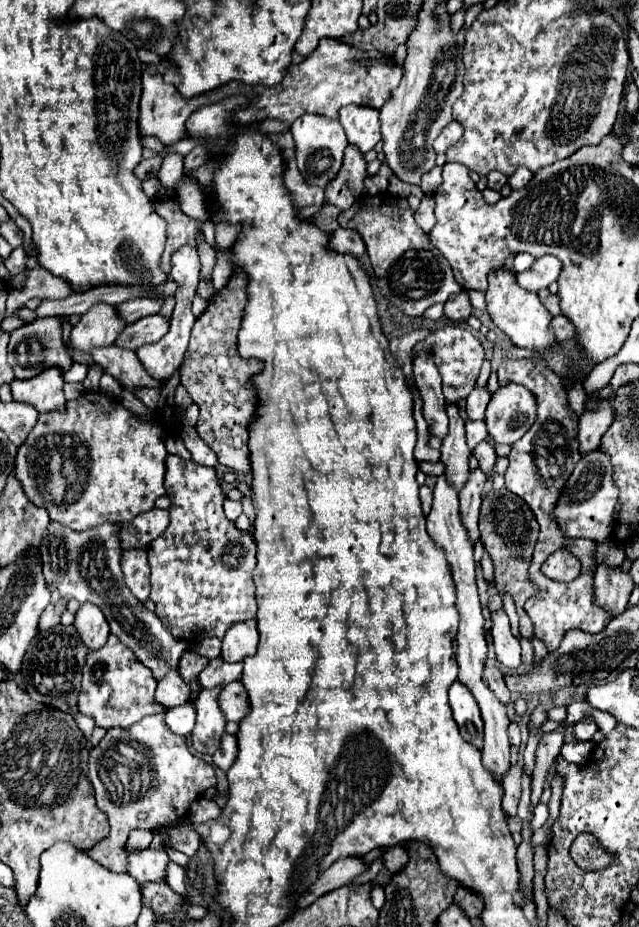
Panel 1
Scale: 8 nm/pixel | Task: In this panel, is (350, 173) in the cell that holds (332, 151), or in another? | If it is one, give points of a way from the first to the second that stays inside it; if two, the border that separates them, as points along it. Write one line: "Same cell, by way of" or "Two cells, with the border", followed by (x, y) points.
Two cells, with the border (324, 189), (327, 187), (327, 184), (331, 183), (331, 180), (335, 179), (337, 172), (342, 168), (345, 148), (349, 144)

